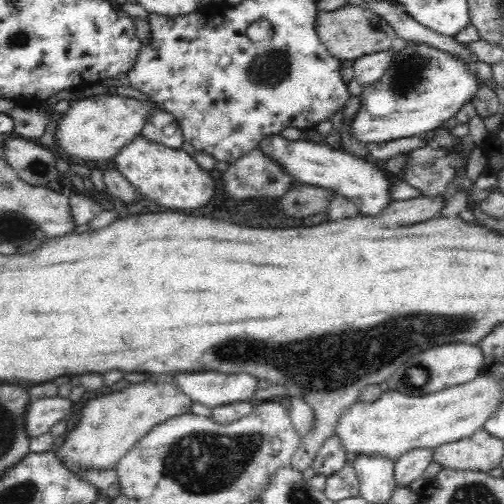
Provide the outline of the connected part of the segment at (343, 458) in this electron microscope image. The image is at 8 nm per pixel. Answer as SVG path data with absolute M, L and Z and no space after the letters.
M332 434L318 448L318 452L311 466L316 473L331 477L338 471L341 471L347 461L347 452L344 450L341 438L337 434Z

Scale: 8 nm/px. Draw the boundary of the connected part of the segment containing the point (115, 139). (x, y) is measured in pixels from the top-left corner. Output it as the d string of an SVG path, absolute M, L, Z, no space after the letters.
M117 94L80 98L72 101L69 106L66 113L55 117L52 135L60 151L68 155L69 161L80 164L113 160L120 148L141 135L148 114L157 108L150 100L142 103Z

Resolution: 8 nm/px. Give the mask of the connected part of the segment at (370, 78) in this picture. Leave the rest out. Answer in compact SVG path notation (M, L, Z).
M388 48L382 52L375 52L357 58L353 64L354 76L363 86L378 82L385 75L388 67L391 67L393 56L398 52L394 48Z

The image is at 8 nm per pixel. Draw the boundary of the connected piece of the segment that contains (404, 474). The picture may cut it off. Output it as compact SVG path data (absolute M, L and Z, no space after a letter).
M414 449L402 454L394 461L392 476L394 486L410 486L414 481L420 480L426 467L432 462L432 450Z

